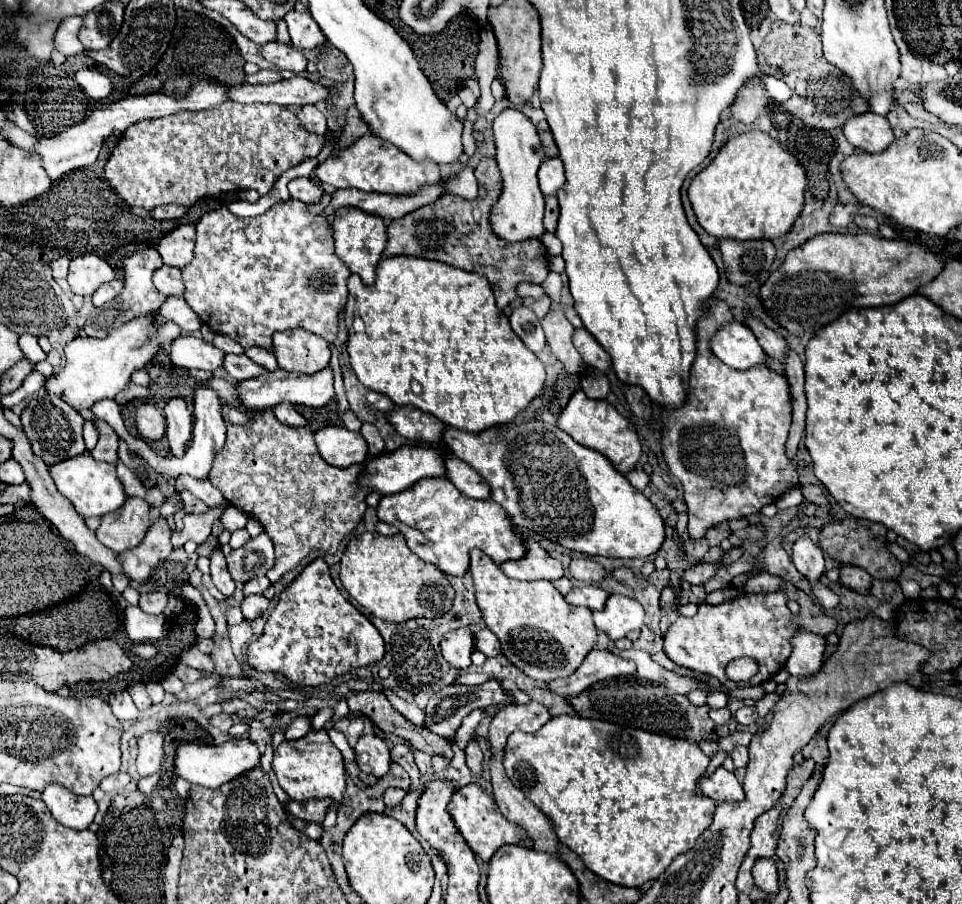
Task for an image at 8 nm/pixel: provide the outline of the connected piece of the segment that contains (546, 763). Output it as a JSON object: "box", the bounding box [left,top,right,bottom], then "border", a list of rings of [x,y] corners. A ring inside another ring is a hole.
{"box":[503,715,715,887],"border":[[[559,715],[559,717],[553,717],[547,725],[543,725],[537,733],[515,731],[515,733],[509,735],[503,765],[505,765],[505,771],[507,771],[507,777],[511,779],[511,783],[517,789],[521,789],[525,793],[525,797],[535,807],[539,807],[547,817],[551,817],[559,841],[563,845],[567,845],[571,851],[575,851],[581,857],[581,861],[587,865],[587,869],[591,869],[595,875],[599,875],[601,879],[605,879],[609,883],[617,883],[617,885],[623,885],[623,887],[643,887],[647,881],[657,879],[671,865],[671,861],[677,855],[689,851],[695,845],[697,837],[711,825],[713,811],[715,811],[715,801],[713,799],[695,795],[695,783],[705,773],[705,769],[709,765],[709,757],[703,755],[703,751],[697,745],[687,743],[683,739],[669,739],[669,737],[663,737],[663,735],[657,735],[657,733],[631,729],[631,727],[621,727],[621,725],[599,721],[599,719]]]}

